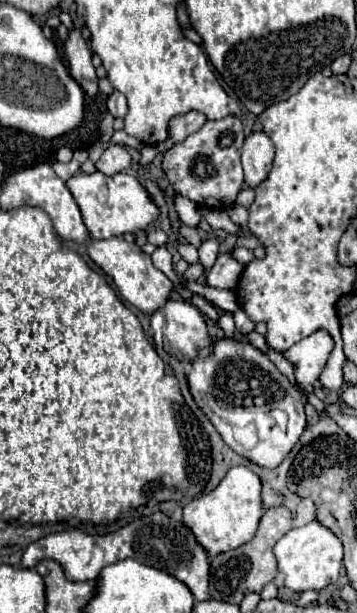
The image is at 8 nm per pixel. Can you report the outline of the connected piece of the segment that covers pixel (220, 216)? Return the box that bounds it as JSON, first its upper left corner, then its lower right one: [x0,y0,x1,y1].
[202,207,236,233]

